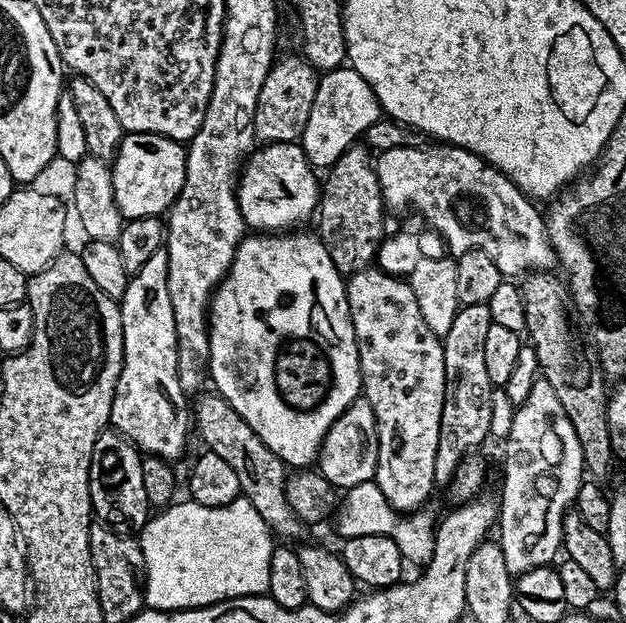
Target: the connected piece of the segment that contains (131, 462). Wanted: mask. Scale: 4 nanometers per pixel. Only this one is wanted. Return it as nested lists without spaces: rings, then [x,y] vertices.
[[[113,428],[103,430],[92,448],[90,505],[97,521],[105,522],[118,534],[137,535],[152,514],[150,501],[144,492],[142,460],[138,447]]]

